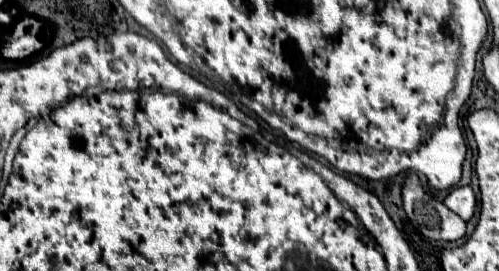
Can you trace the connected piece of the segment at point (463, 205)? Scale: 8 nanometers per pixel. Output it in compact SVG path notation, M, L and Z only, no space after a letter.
M471 186L453 188L451 194L445 198L445 204L449 210L459 214L463 220L469 220L475 212L475 194L473 194Z

